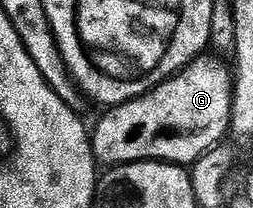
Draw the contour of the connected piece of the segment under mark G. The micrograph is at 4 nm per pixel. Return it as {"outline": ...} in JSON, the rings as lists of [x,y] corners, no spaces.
{"outline":[[[193,61],[170,81],[143,97],[108,110],[97,126],[92,126],[93,155],[98,166],[132,165],[134,161],[164,161],[192,166],[210,149],[220,146],[229,133],[233,78],[217,61]]]}

